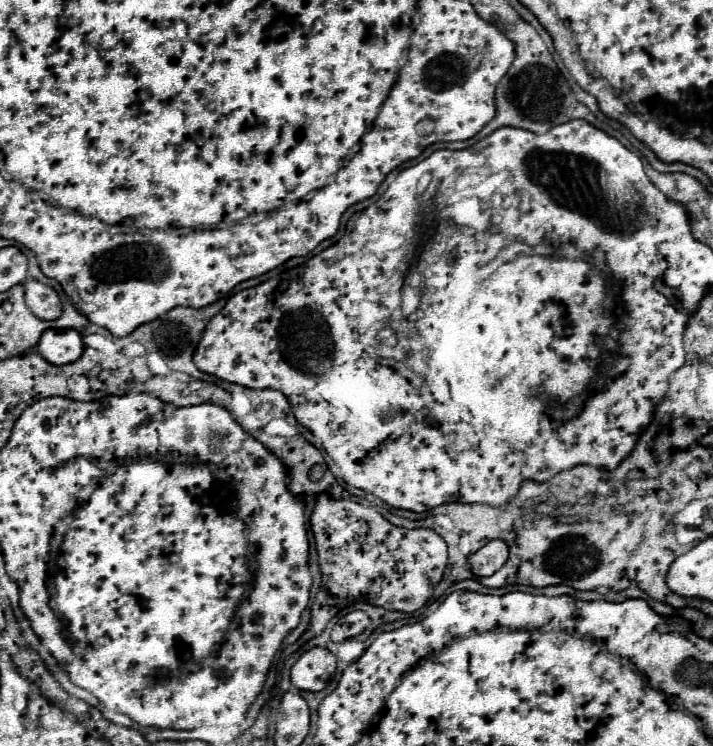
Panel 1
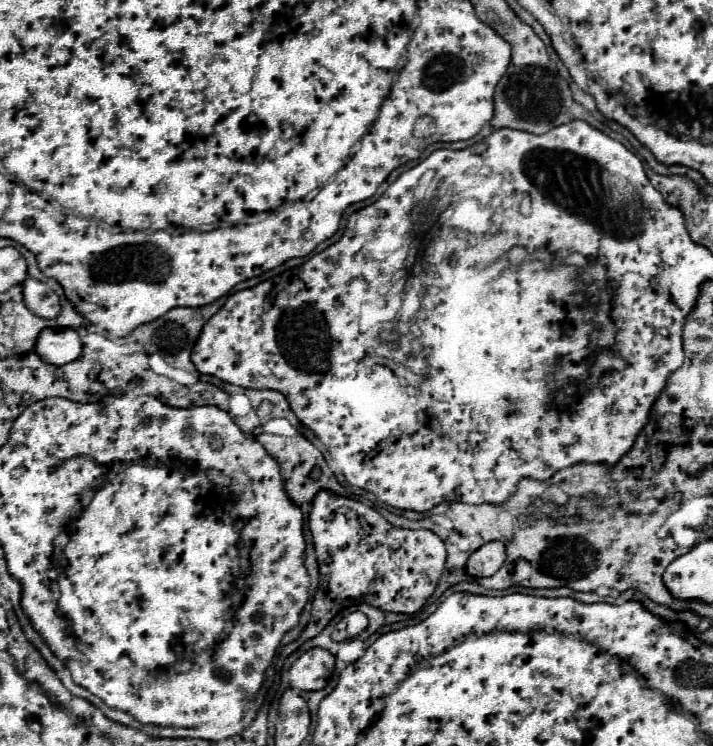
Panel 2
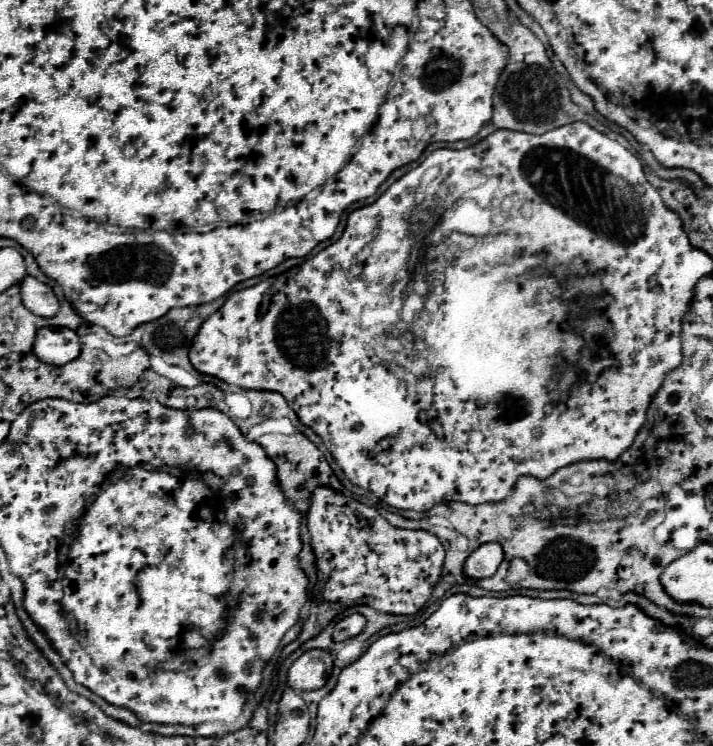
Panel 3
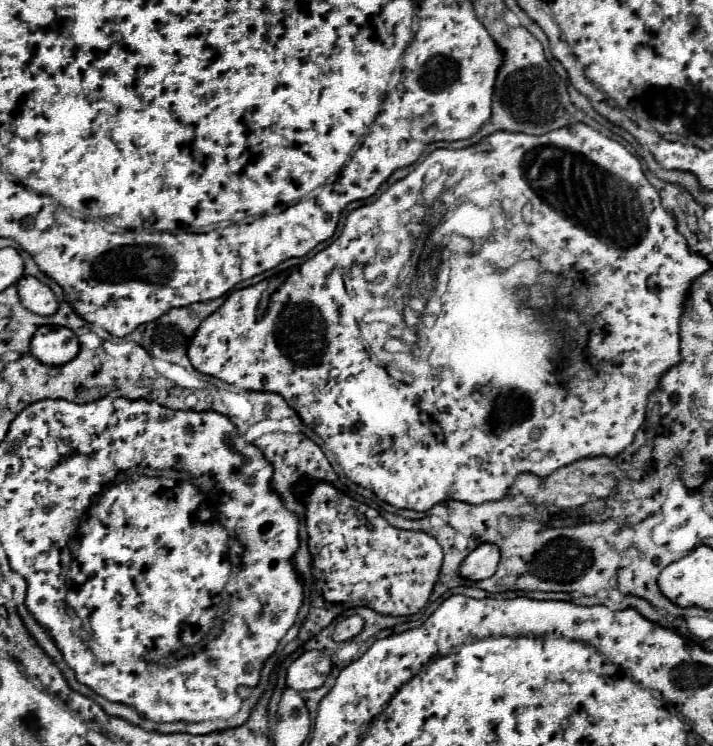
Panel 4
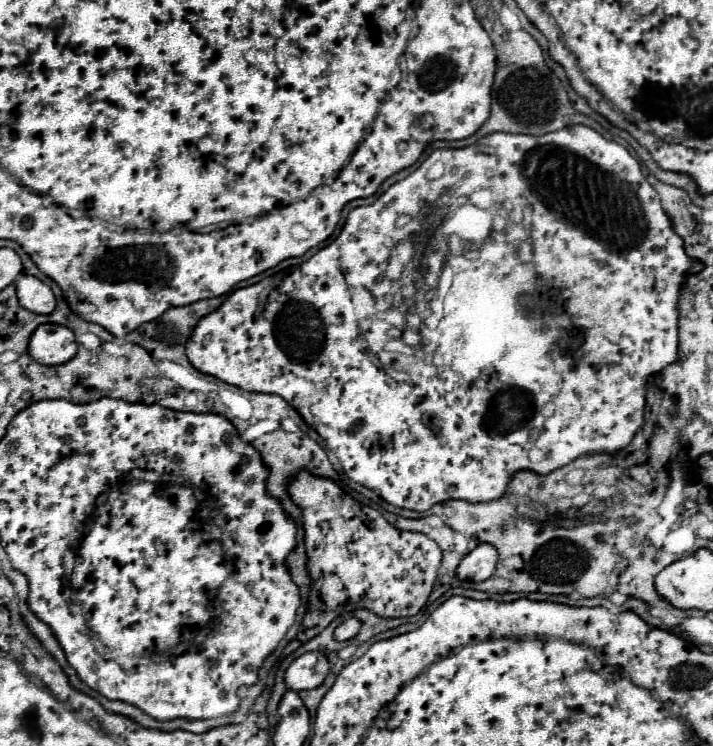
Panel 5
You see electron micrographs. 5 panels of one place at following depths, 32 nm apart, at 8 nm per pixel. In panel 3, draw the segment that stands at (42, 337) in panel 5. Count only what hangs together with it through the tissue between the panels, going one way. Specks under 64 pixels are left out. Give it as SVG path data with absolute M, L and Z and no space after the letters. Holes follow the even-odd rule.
M40 328L34 338L32 354L44 364L62 366L80 354L78 334L70 328Z

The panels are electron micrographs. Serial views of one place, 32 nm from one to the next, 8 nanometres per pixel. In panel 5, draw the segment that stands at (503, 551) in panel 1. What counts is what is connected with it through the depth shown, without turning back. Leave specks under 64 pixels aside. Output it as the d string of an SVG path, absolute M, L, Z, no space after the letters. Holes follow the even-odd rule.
M480 544L470 554L466 554L462 558L462 562L458 564L456 576L462 582L482 582L482 580L488 580L494 574L496 560L498 560L496 548L490 546L490 544Z

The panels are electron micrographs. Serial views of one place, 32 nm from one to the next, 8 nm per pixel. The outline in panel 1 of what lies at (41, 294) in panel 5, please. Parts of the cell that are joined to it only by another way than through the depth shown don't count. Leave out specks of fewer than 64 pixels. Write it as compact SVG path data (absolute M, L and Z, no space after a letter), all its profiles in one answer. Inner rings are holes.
M26 280L24 294L26 294L26 306L34 316L42 320L56 320L62 314L60 298L50 286L38 280Z

